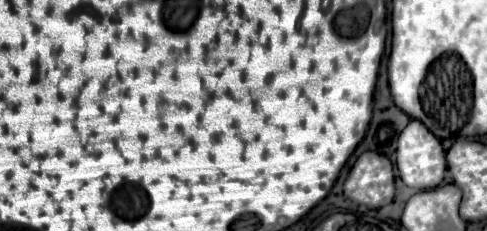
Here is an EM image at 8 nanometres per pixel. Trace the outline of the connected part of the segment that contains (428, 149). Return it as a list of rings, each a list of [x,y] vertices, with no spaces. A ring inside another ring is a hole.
[[[410,119],[410,123],[402,129],[398,135],[398,149],[396,149],[396,165],[400,171],[402,181],[408,187],[416,189],[434,189],[442,183],[444,173],[446,173],[446,157],[444,157],[444,147],[442,143],[432,135],[432,131],[416,119]]]

